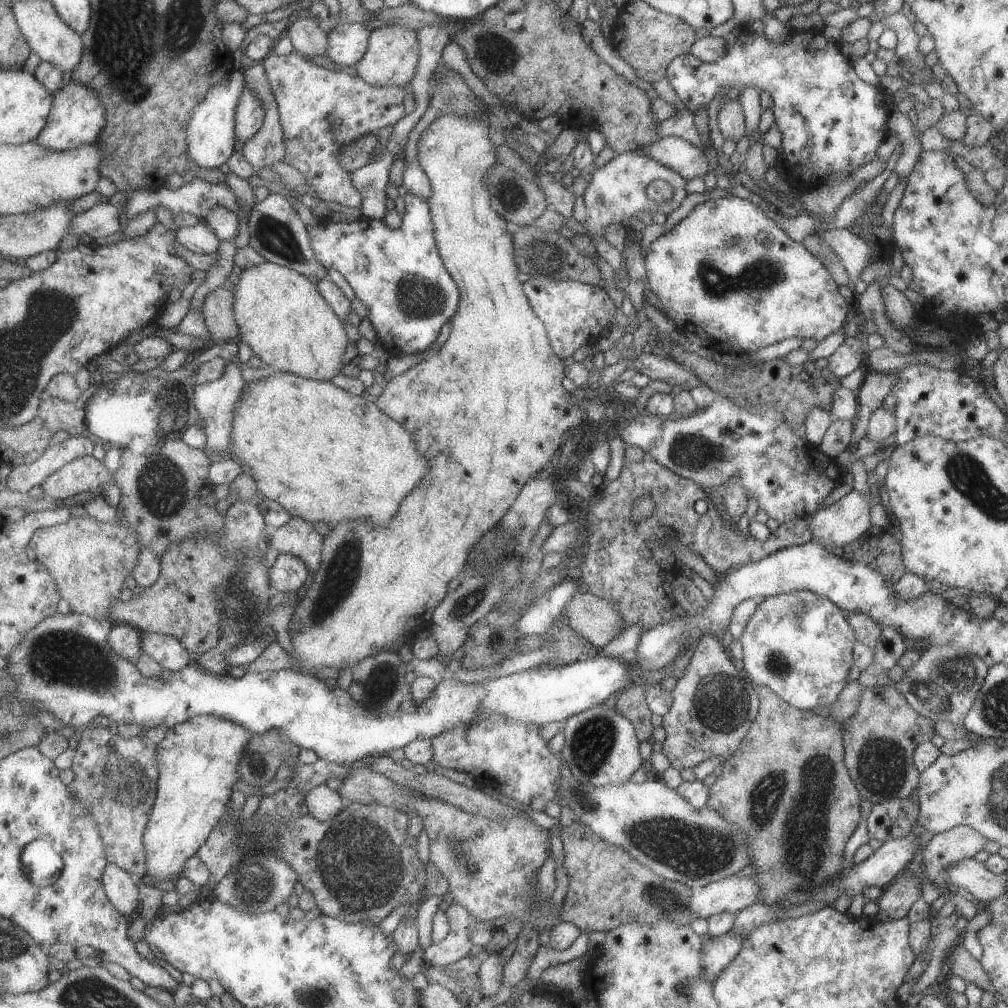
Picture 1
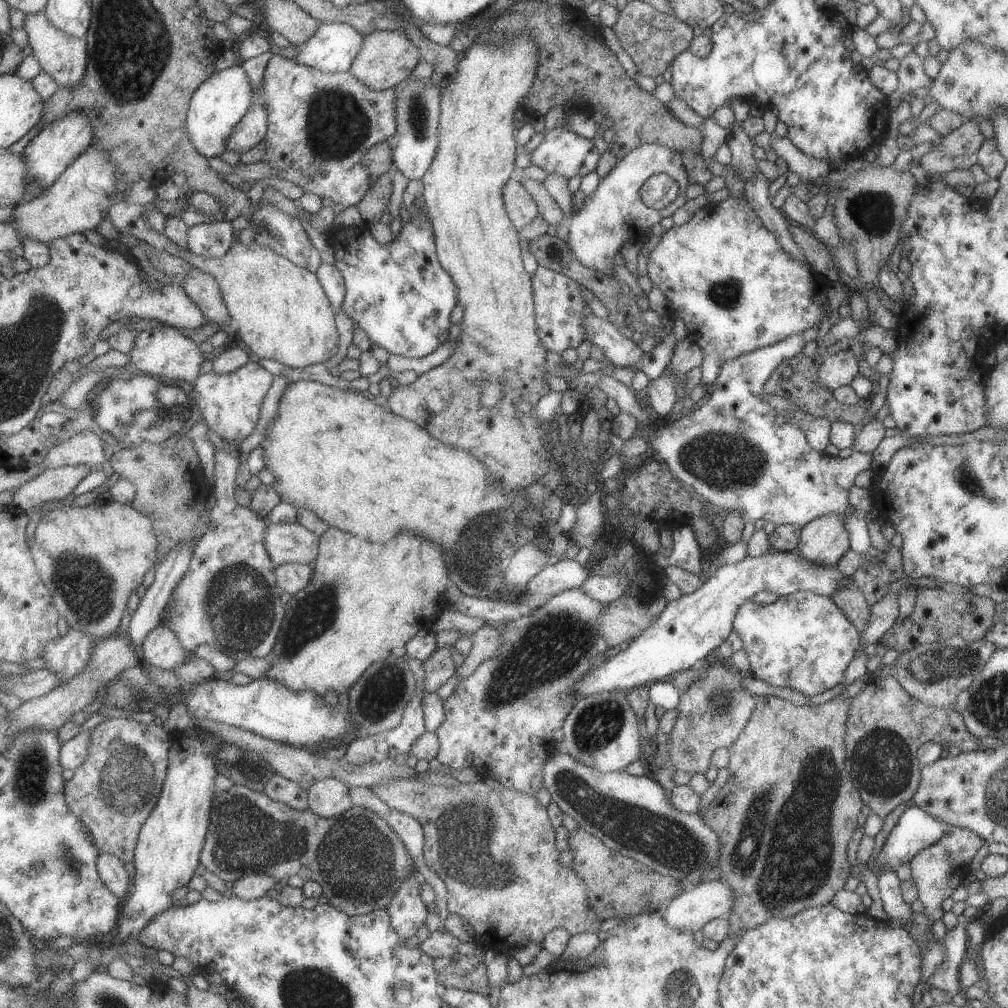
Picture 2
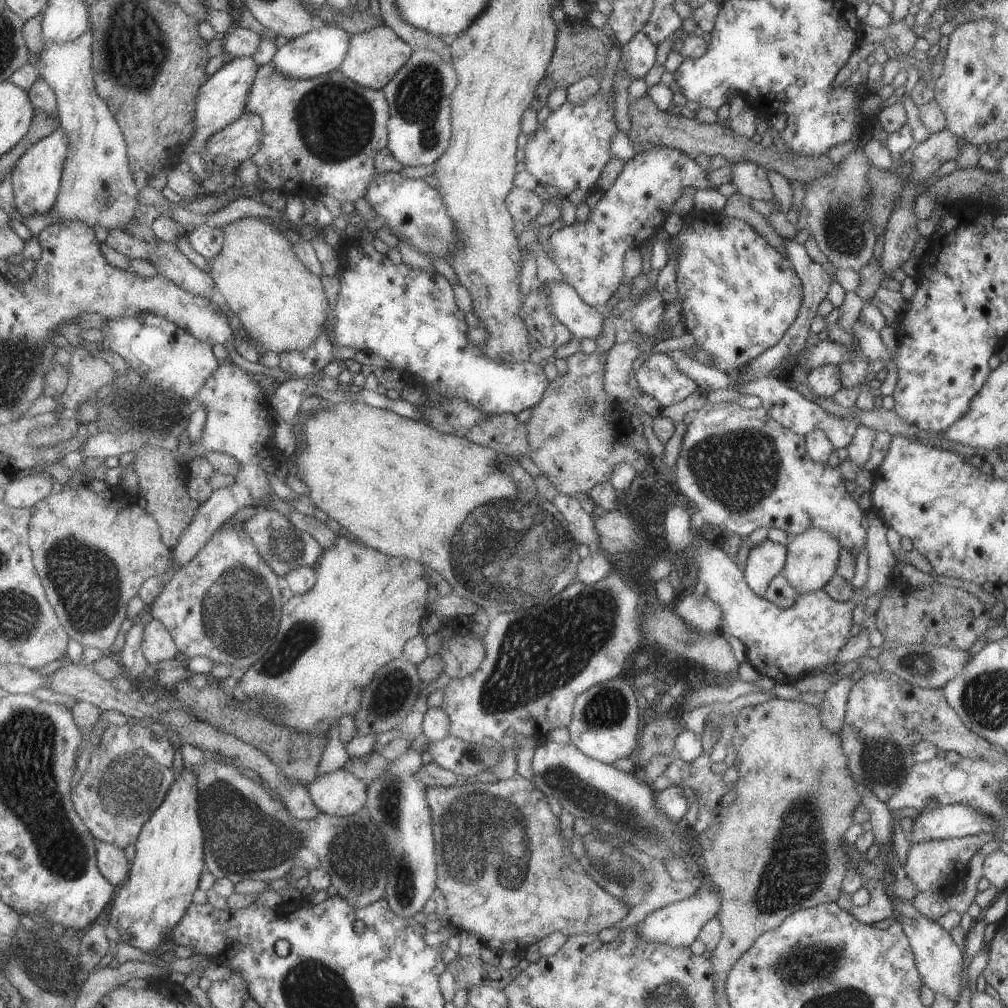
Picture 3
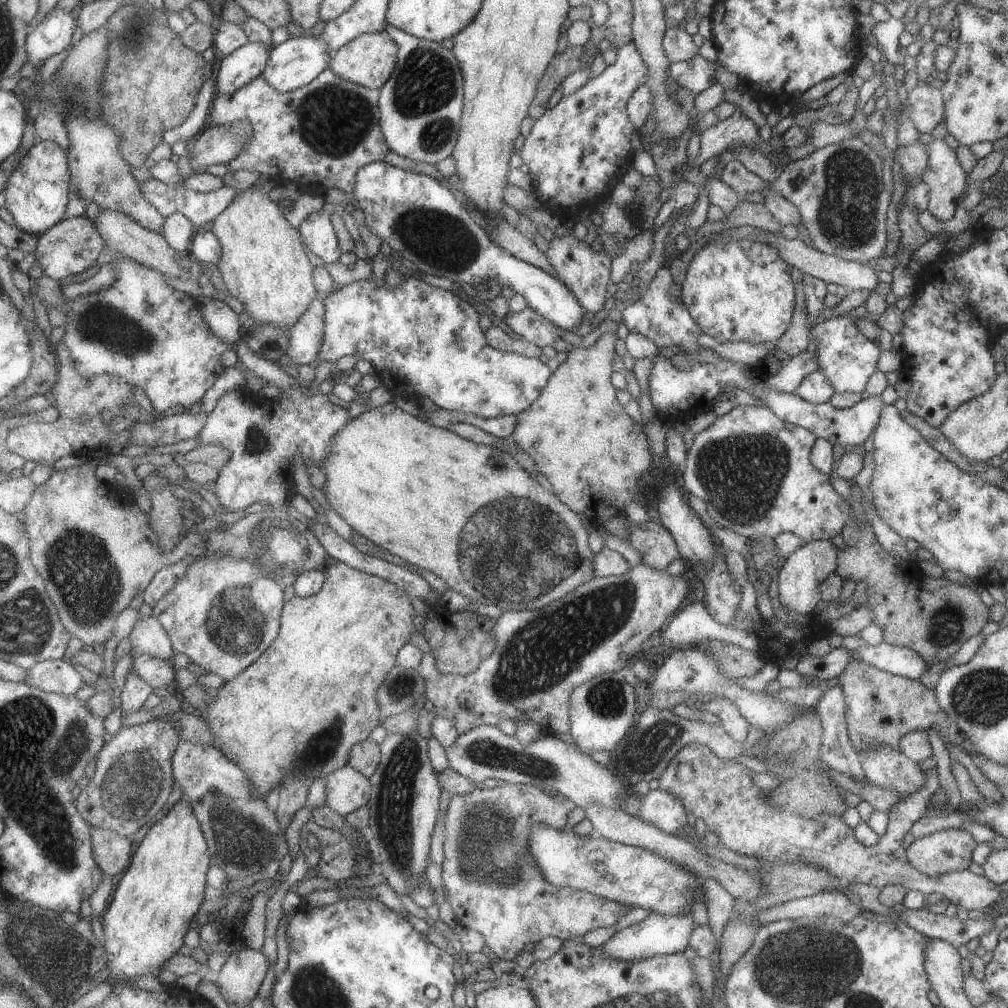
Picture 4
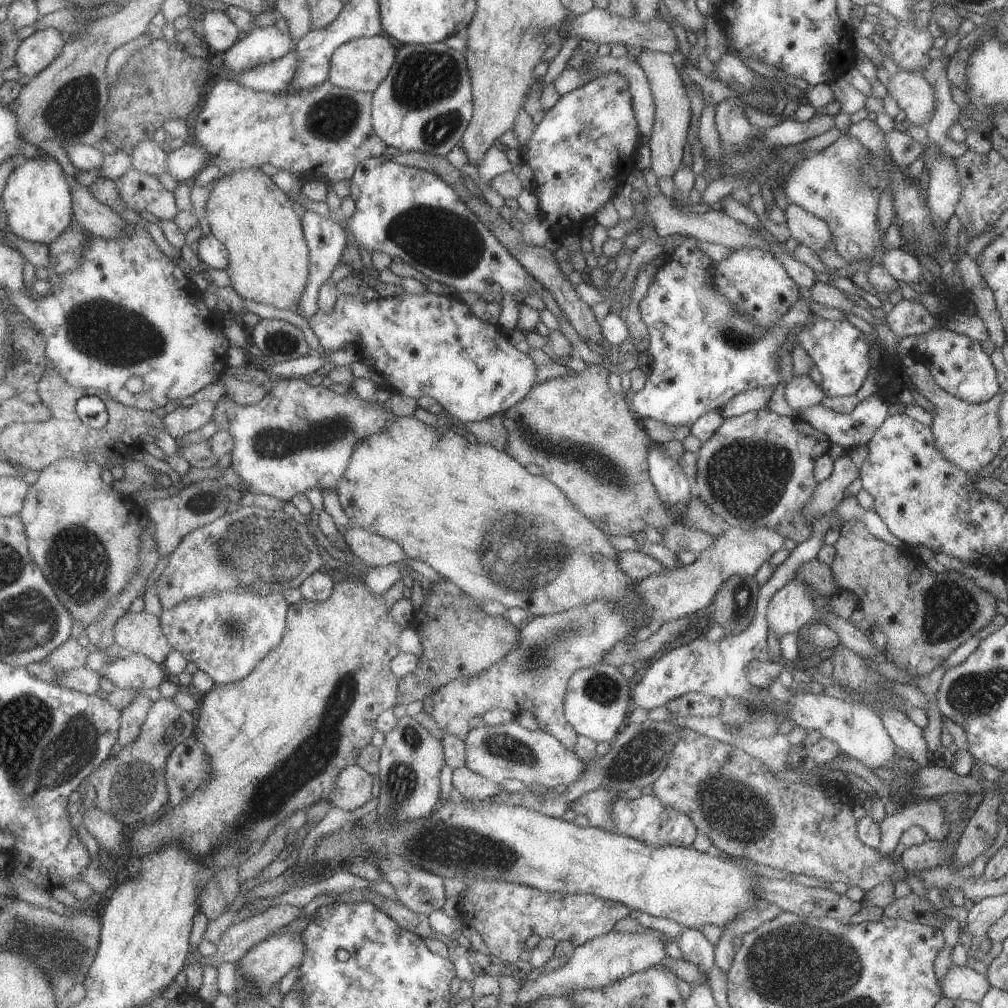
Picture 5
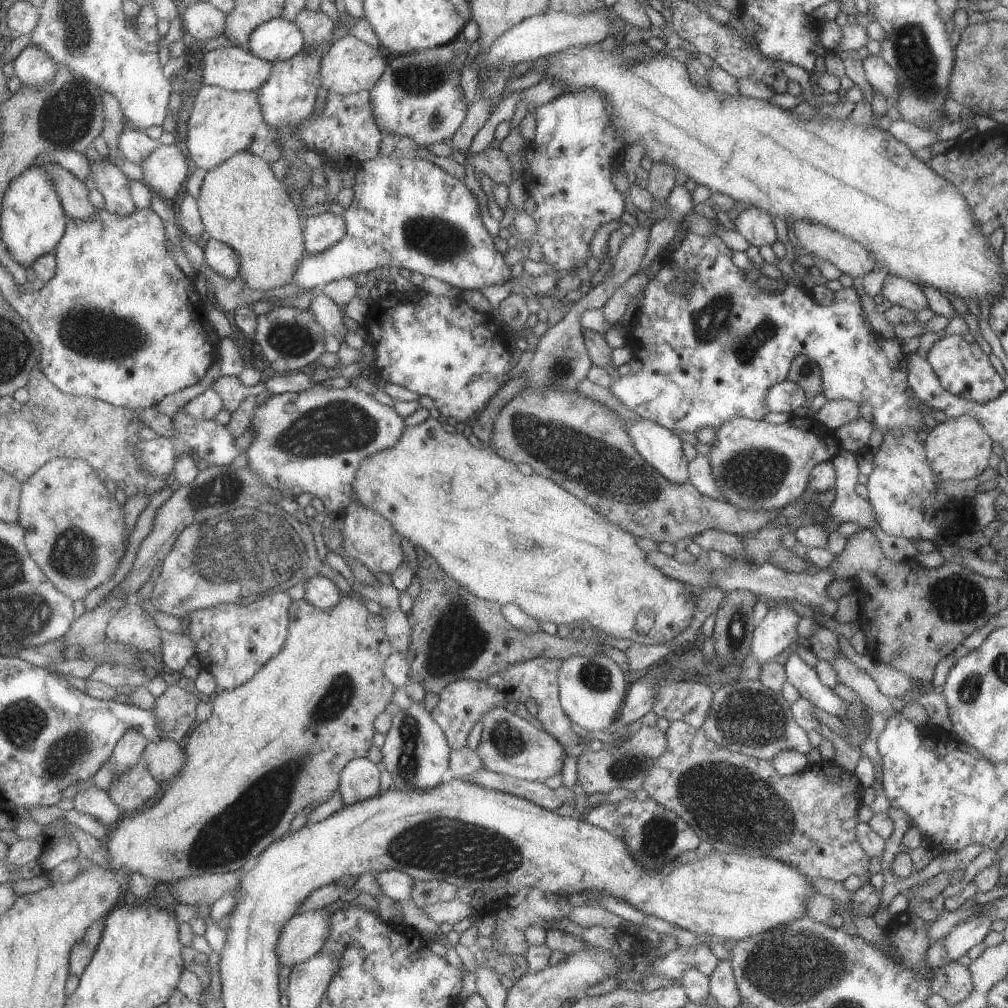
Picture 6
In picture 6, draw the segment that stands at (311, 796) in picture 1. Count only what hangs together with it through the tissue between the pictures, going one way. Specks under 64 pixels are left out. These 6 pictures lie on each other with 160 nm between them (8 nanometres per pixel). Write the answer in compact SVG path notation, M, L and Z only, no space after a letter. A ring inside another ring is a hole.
M357 757L343 769L338 792L347 805L376 797L381 790L381 770L369 757Z

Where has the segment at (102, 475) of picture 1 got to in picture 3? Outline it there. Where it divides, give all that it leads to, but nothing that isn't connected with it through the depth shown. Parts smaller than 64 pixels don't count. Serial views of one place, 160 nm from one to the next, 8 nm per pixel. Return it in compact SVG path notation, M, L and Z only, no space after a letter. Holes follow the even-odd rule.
M46 472L27 475L21 479L10 477L5 486L5 501L7 506L15 509L35 507L54 492L54 478Z

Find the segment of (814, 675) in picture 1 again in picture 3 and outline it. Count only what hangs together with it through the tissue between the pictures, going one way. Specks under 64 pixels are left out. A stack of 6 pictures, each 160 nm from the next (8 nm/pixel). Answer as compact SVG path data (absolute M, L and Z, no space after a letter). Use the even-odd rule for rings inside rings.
M679 506L669 508L665 512L663 518L663 525L659 533L667 543L667 552L669 558L684 553L689 558L693 558L694 564L697 568L697 580L706 586L705 596L721 610L721 628L720 634L723 637L731 637L738 639L747 654L747 661L752 665L753 669L762 676L775 680L778 684L794 684L800 678L810 675L811 670L825 670L831 665L835 665L837 660L837 652L839 648L849 639L849 632L851 632L853 609L860 603L866 602L869 596L875 594L881 595L884 587L889 581L889 574L891 569L895 566L896 561L894 554L889 550L886 542L886 526L877 517L875 512L866 511L868 520L866 533L866 548L868 556L867 580L862 589L854 588L853 598L847 602L838 602L832 600L825 592L815 590L807 593L797 593L794 604L791 608L785 610L778 608L775 604L756 596L749 586L745 583L742 570L735 564L735 562L723 552L717 542L709 542L703 538L699 539L696 531L691 530L690 516Z

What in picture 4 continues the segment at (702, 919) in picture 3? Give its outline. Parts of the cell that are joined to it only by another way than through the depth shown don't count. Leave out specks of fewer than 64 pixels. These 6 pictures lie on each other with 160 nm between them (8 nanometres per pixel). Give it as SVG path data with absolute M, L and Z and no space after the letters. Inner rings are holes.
M649 911L643 920L613 933L598 947L601 947L604 953L611 958L624 961L634 961L655 955L682 953L687 948L689 937L696 926L690 913L666 915Z

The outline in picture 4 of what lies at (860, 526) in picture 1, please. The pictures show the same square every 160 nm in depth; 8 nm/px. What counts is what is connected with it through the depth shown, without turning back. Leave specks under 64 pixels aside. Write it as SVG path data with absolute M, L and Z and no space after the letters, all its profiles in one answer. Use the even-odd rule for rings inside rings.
M817 539L806 541L787 555L778 572L778 596L787 614L793 611L800 616L806 615L821 600L819 585L827 575L834 572L836 551L831 541Z

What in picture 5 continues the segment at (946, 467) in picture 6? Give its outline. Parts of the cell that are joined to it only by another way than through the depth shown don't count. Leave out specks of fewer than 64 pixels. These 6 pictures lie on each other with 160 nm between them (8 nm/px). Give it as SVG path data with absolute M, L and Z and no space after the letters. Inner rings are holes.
M913 357L901 358L902 372L908 376L908 383L921 396L931 401L934 406L930 429L934 438L934 447L947 460L967 474L972 475L993 460L1002 436L999 426L998 408L1002 401L1002 394L994 394L988 401L982 403L968 403L954 396L948 395L938 387L932 379L931 373Z

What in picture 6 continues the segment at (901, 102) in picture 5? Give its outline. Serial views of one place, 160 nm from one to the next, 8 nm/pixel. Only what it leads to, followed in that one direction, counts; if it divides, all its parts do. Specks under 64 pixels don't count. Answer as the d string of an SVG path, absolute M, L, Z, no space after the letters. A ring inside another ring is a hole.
M868 54L862 60L864 78L872 87L885 97L887 106L893 106L898 99L898 76L896 72L887 66L887 63L879 56Z

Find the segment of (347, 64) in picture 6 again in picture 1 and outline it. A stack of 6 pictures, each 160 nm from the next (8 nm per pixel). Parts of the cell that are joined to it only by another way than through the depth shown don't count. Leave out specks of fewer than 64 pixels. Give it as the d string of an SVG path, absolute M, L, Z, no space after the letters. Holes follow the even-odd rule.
M387 26L375 29L370 37L366 56L356 65L358 75L374 87L404 87L414 79L418 67L419 45L414 30L403 26Z

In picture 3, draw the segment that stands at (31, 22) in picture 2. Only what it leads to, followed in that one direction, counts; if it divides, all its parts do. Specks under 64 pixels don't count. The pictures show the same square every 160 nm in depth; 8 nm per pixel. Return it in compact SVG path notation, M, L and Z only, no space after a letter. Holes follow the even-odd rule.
M93 24L89 32L73 42L45 40L45 48L36 65L41 78L57 94L61 126L70 140L70 154L59 200L55 202L51 214L59 216L59 221L81 220L89 226L100 224L111 230L137 223L135 214L139 208L137 196L140 190L135 186L135 178L131 172L125 134L96 86L93 72L94 42Z

